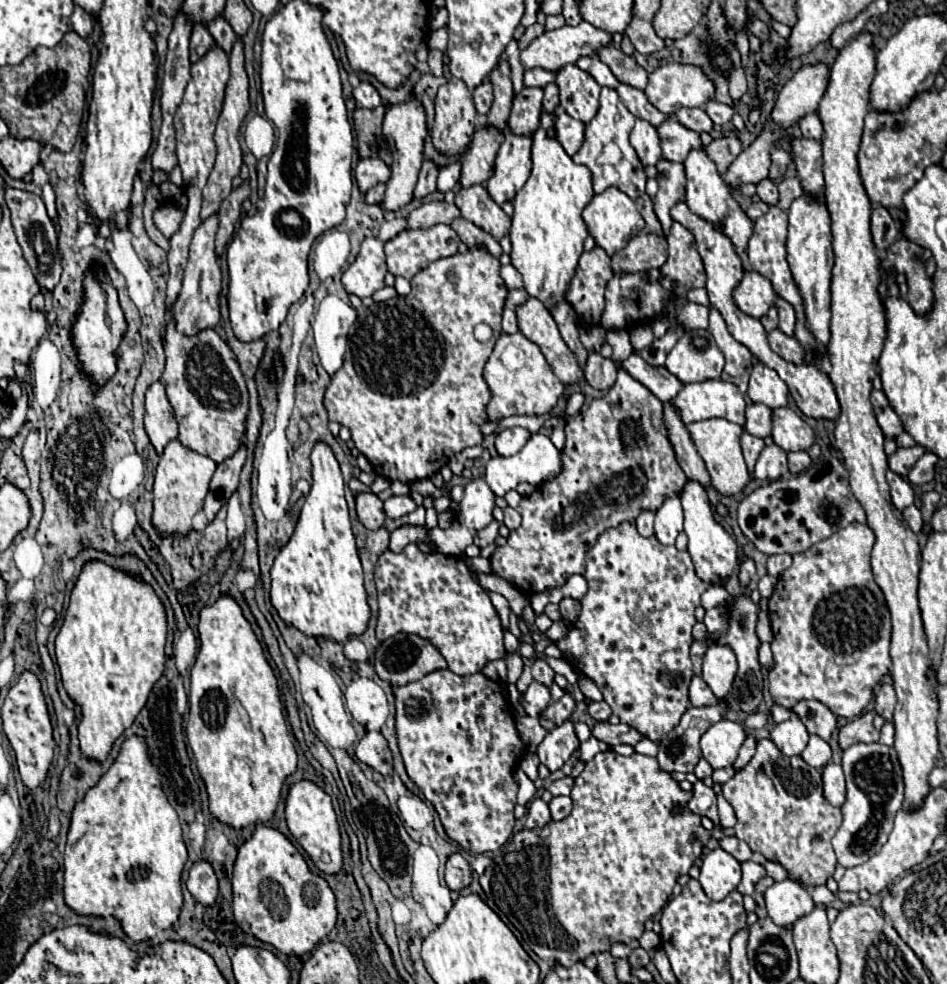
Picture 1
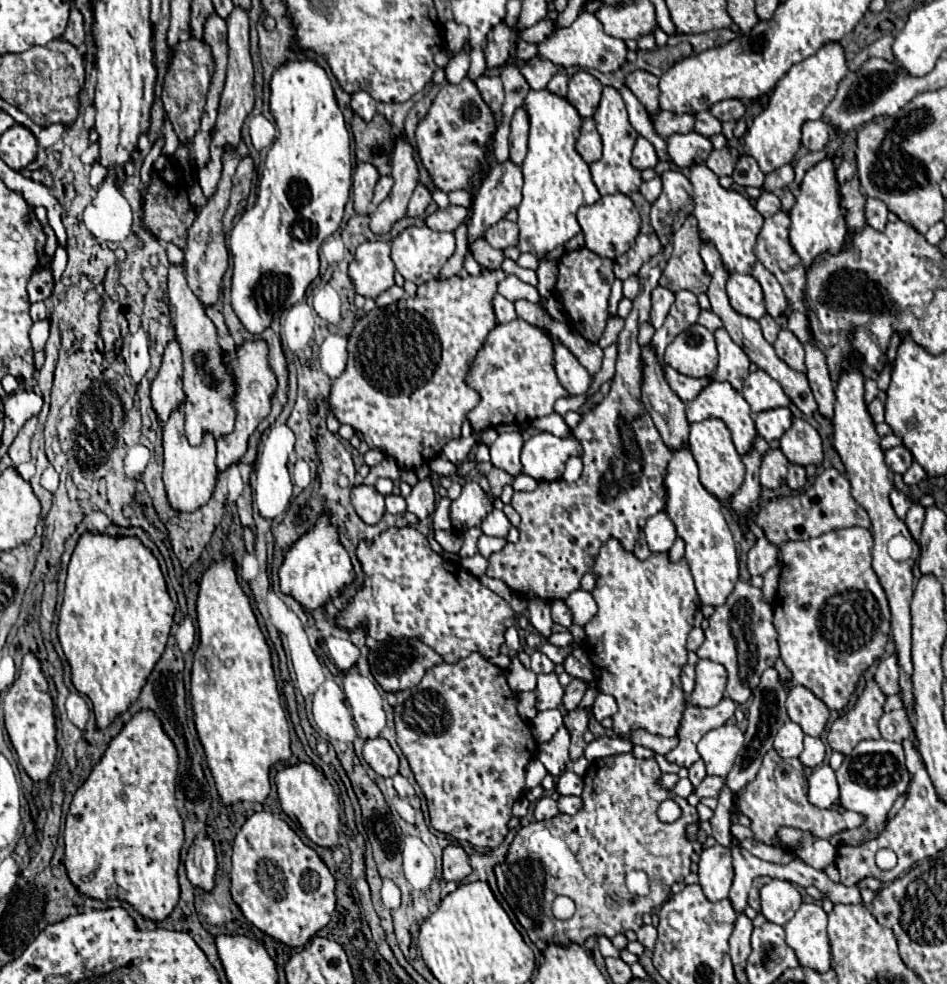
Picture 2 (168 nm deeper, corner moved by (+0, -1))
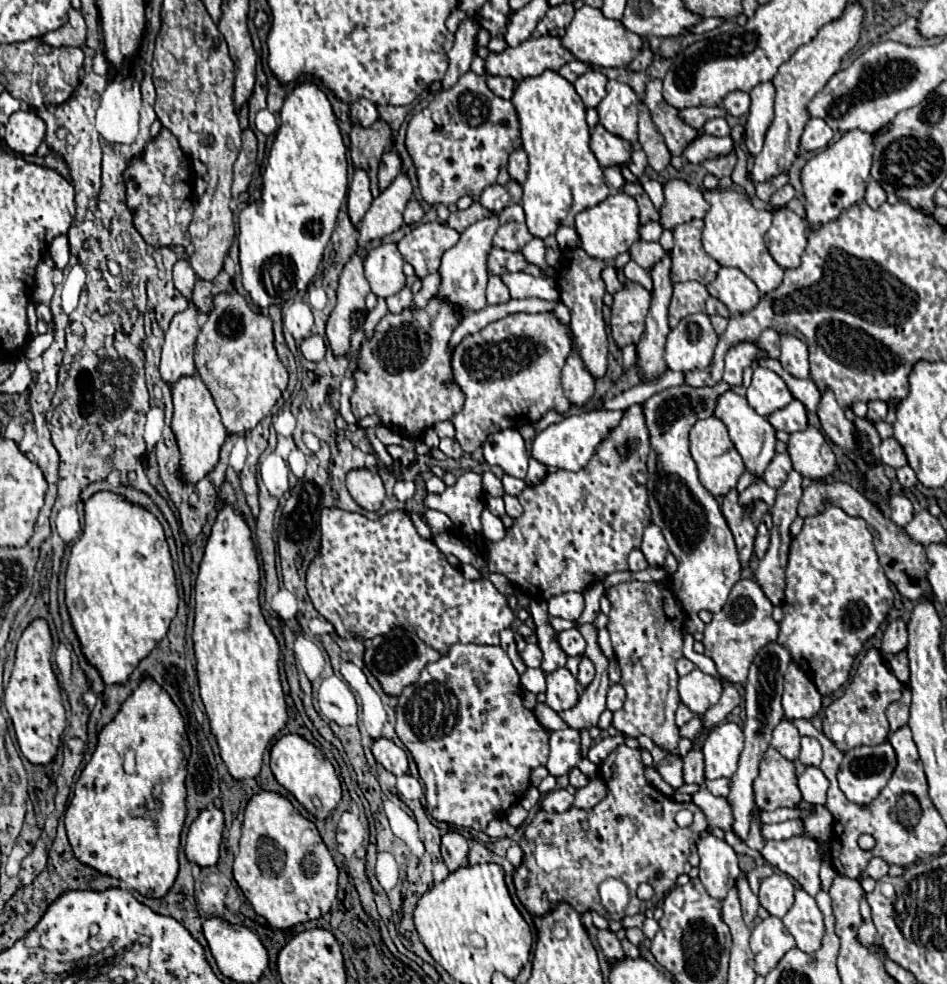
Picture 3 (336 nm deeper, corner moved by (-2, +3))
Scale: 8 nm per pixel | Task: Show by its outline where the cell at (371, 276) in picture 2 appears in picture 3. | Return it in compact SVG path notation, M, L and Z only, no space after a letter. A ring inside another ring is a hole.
M380 244L372 248L364 258L364 272L366 280L372 286L372 294L380 298L388 298L404 286L404 272L402 272L404 260L400 258L400 252L396 244Z

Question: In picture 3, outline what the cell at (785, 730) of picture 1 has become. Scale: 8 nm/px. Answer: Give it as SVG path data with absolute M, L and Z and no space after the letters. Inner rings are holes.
M782 720L772 734L772 746L788 760L796 760L800 754L800 734L790 720Z

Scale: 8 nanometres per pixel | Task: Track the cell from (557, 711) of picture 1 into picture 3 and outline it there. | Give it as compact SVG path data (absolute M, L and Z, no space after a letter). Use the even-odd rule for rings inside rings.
M584 656L582 658L582 662L580 662L580 672L578 672L578 684L584 688L584 686L588 686L590 682L592 682L592 678L594 678L594 666L592 666L592 662Z

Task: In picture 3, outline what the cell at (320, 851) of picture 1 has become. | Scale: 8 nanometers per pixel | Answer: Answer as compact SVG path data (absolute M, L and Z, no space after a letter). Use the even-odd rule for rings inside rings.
M296 734L282 736L272 746L270 756L272 756L270 768L272 768L272 774L278 780L278 784L284 786L314 818L318 818L318 820L330 818L342 798L342 788L340 788L340 780L334 772L334 766L326 760L326 756L316 746L312 746L310 742L306 742L304 738L296 736Z

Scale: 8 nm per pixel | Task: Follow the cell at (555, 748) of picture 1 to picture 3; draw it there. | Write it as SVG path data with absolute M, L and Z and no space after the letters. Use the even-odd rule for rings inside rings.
M564 728L550 734L550 754L546 768L552 776L568 774L572 768L579 768L584 774L597 778L595 764L588 758L580 758L580 732Z

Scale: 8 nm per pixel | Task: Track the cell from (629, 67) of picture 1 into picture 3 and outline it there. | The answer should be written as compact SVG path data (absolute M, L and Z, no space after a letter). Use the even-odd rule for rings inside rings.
M654 78L646 84L646 92L644 92L642 102L650 110L652 122L656 126L656 130L664 136L664 142L666 142L668 150L672 154L682 156L684 146L688 146L688 142L692 142L692 138L696 138L698 132L692 126L680 122L680 118L676 118L678 110L664 102L664 98L662 98L662 80Z

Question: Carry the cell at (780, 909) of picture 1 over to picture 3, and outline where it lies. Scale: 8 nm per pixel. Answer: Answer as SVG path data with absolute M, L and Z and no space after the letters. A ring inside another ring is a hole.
M774 872L772 876L760 882L760 904L776 918L784 918L784 914L794 906L794 882L782 874Z

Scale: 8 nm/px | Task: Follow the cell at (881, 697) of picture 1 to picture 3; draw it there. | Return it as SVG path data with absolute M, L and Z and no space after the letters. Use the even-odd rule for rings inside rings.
M902 620L892 622L882 638L882 654L898 654L902 650L906 650L908 644L908 632L906 632L906 624Z

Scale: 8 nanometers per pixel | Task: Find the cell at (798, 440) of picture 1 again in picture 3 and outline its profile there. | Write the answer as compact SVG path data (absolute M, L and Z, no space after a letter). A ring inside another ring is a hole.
M814 426L790 434L788 454L792 458L794 470L810 480L826 478L836 470L834 452L830 450L822 432Z

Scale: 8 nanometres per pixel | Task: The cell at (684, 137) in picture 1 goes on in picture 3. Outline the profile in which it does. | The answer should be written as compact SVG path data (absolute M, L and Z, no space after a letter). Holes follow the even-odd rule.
M700 132L686 148L684 148L684 158L690 164L700 164L708 158L718 158L720 154L728 154L734 148L734 142L730 136L716 138L710 134Z

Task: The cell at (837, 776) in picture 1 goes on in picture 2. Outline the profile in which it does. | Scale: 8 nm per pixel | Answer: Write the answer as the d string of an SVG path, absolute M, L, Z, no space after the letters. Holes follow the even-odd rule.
M824 764L814 768L814 772L808 776L808 800L810 804L818 808L832 808L838 800L838 782L834 770Z

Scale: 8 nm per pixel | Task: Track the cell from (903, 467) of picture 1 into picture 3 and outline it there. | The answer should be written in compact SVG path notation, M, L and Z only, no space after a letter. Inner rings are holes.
M886 438L882 440L880 448L878 448L878 454L880 454L880 460L892 468L902 468L908 464L906 460L906 454L902 450L902 446L896 442L896 438Z

